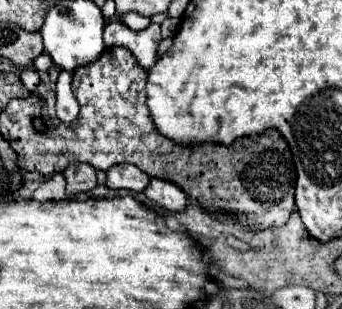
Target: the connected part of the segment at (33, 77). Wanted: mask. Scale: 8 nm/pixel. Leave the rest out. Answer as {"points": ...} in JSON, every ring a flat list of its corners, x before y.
{"points":[[22,70,20,80,22,80,22,84,24,84,30,92,34,92,34,90,36,90,36,86,38,86,38,82,40,82,38,72,34,72,34,70]]}

